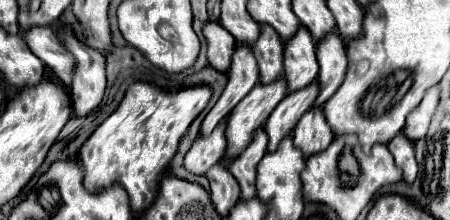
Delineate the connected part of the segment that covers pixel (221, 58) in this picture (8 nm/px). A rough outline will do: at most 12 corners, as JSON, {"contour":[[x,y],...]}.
{"contour":[[218,22],[204,26],[210,66],[228,72],[234,36]]}

